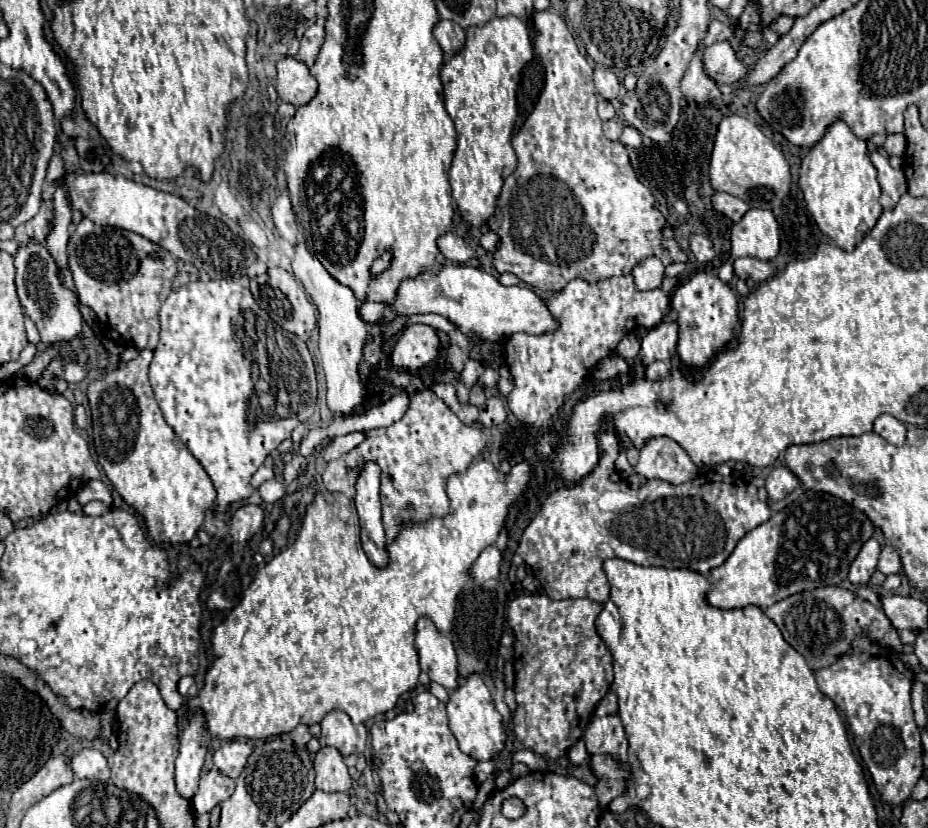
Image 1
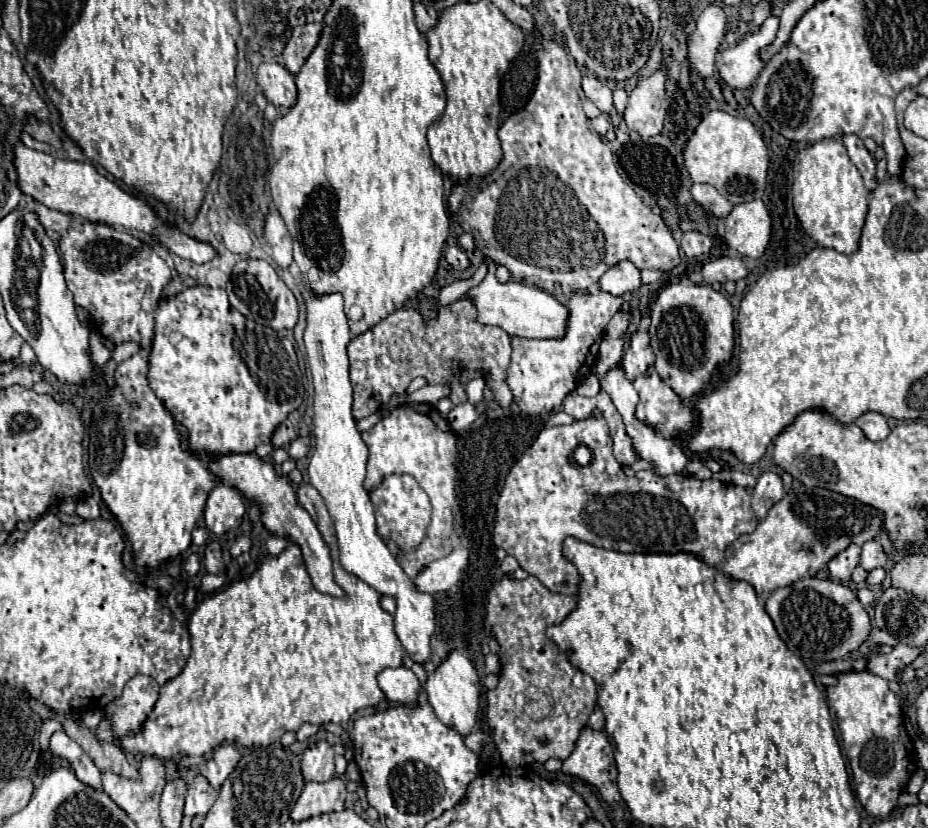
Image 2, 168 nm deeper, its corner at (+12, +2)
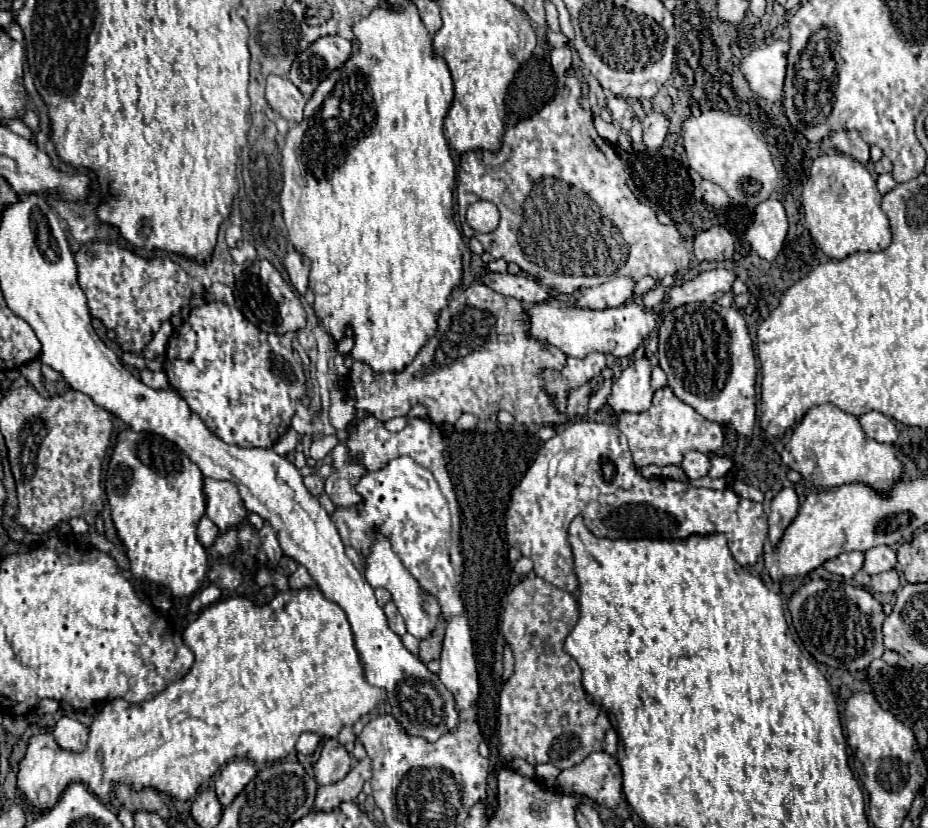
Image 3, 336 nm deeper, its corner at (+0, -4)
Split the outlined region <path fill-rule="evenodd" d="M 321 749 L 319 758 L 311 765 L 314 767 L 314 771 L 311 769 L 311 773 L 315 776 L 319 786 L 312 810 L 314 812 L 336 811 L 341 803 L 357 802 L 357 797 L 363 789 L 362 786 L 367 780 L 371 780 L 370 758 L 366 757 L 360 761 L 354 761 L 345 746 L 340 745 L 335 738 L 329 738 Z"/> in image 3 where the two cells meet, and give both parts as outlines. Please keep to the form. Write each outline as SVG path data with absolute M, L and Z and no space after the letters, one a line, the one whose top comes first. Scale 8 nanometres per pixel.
M329 738L321 749L319 758L311 765L317 785L331 785L344 779L354 764L352 755L335 738Z
M366 757L354 764L348 775L332 783L331 785L319 786L316 792L312 810L314 812L336 811L344 802L357 802L357 797L367 780L371 780L371 762Z

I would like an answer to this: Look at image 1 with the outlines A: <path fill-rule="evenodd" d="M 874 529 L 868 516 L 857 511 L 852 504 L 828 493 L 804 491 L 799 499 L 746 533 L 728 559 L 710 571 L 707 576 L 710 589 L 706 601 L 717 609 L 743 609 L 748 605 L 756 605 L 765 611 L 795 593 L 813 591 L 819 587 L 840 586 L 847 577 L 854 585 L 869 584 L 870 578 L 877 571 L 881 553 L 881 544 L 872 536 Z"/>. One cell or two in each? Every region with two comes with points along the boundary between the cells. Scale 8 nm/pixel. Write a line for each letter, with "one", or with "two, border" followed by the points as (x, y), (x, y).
A: two, border (872, 537), (859, 548), (859, 551), (849, 565), (847, 576)

